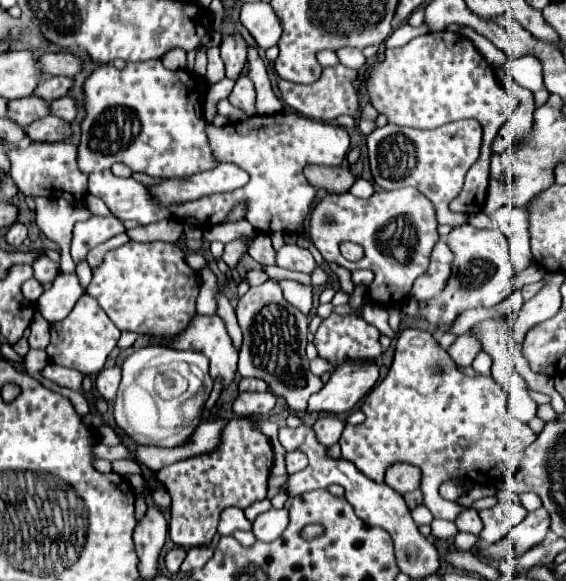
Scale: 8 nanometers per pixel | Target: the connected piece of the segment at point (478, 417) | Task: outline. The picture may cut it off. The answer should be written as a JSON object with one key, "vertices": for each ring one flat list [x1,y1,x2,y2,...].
{"vertices":[[407,328,407,330,403,330,403,332,399,334,397,348,395,348,395,358,393,358,393,364,391,364,391,368,389,368,389,374,387,374,387,376,385,376,385,378,383,378,383,380,381,380,381,382,367,394,367,398,365,398,361,410,363,410,365,416,367,416,365,422,359,424,359,426,351,426,351,424,347,424,345,430,343,430,343,434,341,434,339,444,341,444,341,456,343,456,343,460,353,462,353,464,357,466,359,472,363,472,365,476,369,476,371,480,379,484,384,482,387,468,395,462,407,462,413,464,413,466,419,466,421,472,423,472,423,478,421,478,423,504,431,510,433,518,443,518,443,520,455,520,463,510,467,510,465,506,461,506,461,504,457,504,457,502,447,502,445,498,441,498,441,494,439,494,439,486,441,486,445,480,467,478,467,480,471,480,471,482,475,482,475,484,497,484,507,472,515,472,515,470,517,470,519,460,521,460,521,456,523,456,523,450,537,438,537,434,535,434,525,422,521,422,521,420,517,420,515,416,509,414,509,410,507,410,507,394,505,394,505,390,503,390,491,376,473,376,473,378,471,378,471,376,461,374,461,372,457,370,455,362,453,362,451,358,447,358,447,352,445,352,443,348,437,346,435,338,433,338,429,332,413,330,413,328]]}

